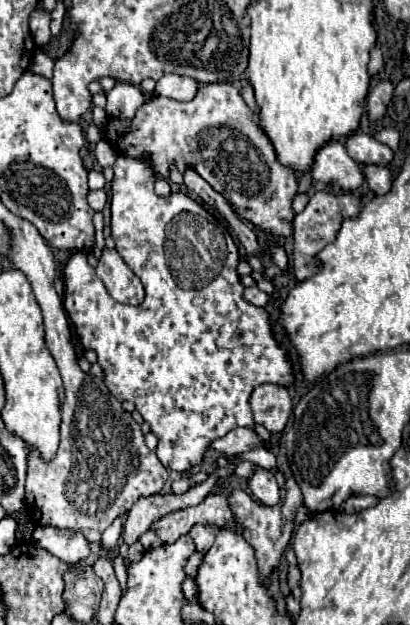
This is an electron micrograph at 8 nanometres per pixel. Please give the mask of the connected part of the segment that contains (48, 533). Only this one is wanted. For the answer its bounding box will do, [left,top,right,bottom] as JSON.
[32,526,90,564]

